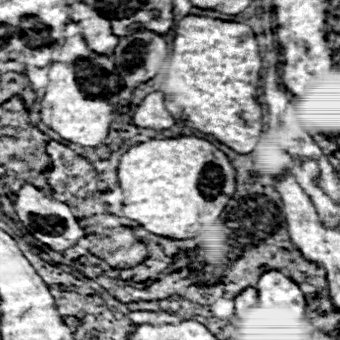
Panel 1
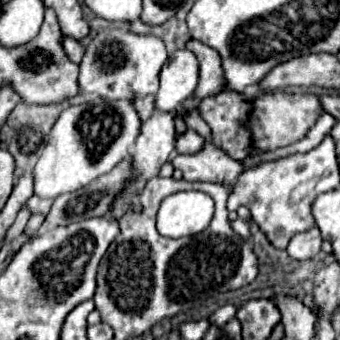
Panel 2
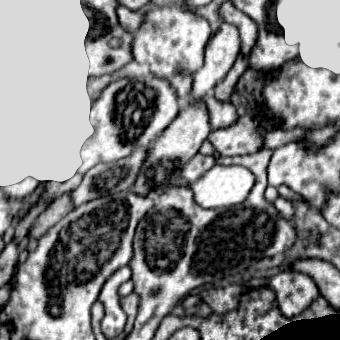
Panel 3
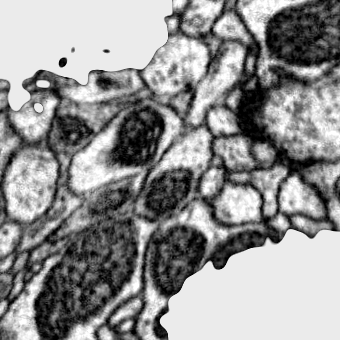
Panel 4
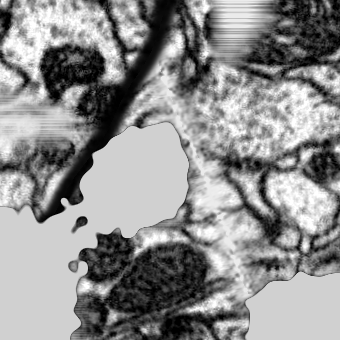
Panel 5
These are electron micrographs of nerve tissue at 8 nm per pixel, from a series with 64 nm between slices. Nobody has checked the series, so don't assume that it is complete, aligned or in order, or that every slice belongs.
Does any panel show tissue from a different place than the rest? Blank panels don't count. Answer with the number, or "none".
1

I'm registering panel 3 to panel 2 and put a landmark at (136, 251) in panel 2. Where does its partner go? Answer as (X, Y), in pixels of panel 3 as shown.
(171, 219)

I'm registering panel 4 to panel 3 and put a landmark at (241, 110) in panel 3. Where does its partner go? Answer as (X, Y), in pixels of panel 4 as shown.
(249, 125)

